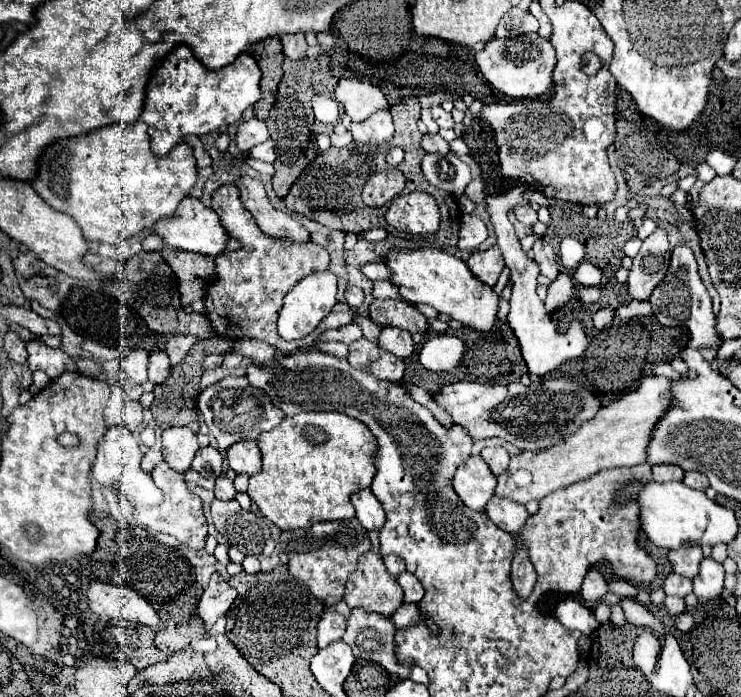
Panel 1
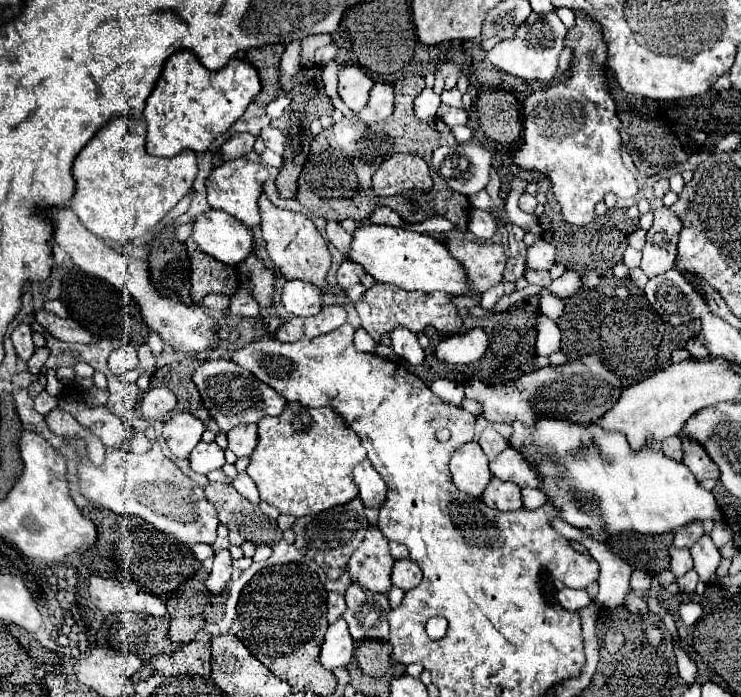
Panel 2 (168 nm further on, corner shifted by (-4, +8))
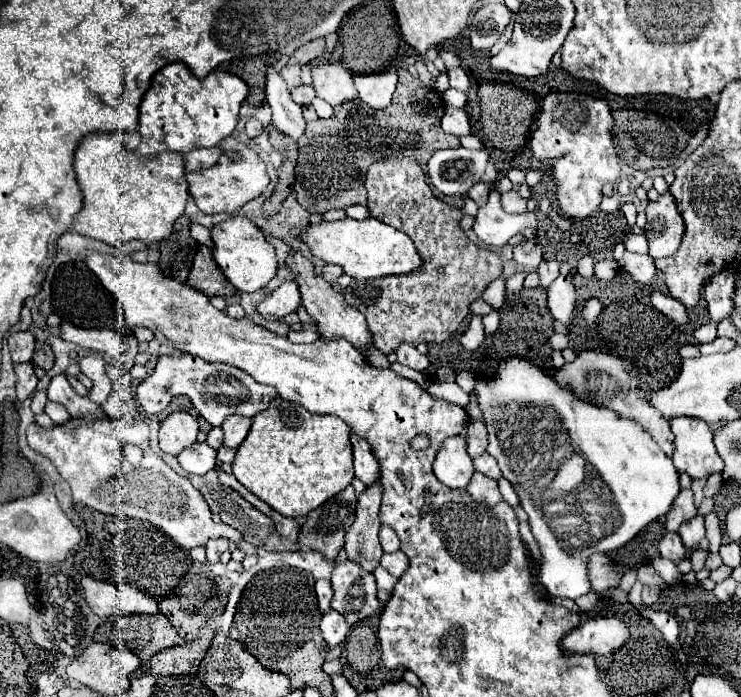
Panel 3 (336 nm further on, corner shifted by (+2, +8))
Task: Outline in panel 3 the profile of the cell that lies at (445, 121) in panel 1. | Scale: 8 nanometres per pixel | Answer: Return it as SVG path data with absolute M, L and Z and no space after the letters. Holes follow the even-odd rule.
M445 106L445 114L441 118L441 128L449 134L455 134L455 136L463 136L463 134L469 134L471 132L471 126L469 126L469 116L465 110L461 108L453 108L453 106Z

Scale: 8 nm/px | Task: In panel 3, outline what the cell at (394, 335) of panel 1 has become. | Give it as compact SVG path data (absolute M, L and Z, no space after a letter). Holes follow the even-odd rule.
M403 342L403 344L395 350L395 354L397 354L397 362L401 362L401 364L413 368L413 370L423 372L423 370L427 370L427 366L429 366L427 356L419 354L417 348L411 346L411 344L405 344L405 342Z

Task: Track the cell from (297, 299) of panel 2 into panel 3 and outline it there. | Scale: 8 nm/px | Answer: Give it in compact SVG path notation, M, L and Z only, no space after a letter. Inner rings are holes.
M285 280L279 288L275 288L259 306L257 310L269 320L281 320L283 316L297 312L301 306L301 294L293 280Z

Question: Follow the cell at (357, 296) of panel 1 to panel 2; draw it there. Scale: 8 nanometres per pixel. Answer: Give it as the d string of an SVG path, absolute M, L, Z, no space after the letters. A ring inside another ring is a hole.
M345 260L345 262L339 266L339 270L337 270L337 284L339 284L343 290L347 290L347 288L351 288L353 284L357 284L357 282L361 280L361 276L365 276L363 270L359 270L359 266L355 266L353 262Z

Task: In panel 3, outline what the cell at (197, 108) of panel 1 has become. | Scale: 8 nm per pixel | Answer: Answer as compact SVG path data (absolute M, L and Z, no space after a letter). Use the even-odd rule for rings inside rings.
M173 62L153 76L139 104L141 144L133 152L139 156L161 154L165 150L187 154L197 148L217 146L233 132L245 96L247 84L231 72L213 70L207 78L199 80L183 62Z

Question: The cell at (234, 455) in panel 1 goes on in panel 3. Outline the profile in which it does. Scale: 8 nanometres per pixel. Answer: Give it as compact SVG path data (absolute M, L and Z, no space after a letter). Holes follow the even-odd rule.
M229 416L225 418L225 422L221 424L223 432L225 432L225 446L237 450L241 446L241 442L247 438L249 428L251 428L251 418L247 416Z

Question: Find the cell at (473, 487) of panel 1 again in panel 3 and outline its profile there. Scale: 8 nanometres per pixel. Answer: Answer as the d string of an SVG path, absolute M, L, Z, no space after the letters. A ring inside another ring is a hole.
M453 436L443 442L433 462L433 472L445 486L453 490L467 488L469 478L473 476L473 460L465 450L465 438Z

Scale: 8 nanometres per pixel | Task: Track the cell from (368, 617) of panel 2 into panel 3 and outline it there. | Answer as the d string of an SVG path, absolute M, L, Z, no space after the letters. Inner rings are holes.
M347 560L345 564L337 564L331 584L335 590L331 608L343 614L349 626L381 614L383 604L377 598L375 578L373 574L361 570L355 562Z

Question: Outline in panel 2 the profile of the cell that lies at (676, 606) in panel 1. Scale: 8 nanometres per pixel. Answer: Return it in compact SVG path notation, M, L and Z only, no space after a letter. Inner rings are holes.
M689 570L687 574L683 574L683 576L677 580L677 584L679 584L681 592L695 592L697 582L699 582L699 576L697 576L697 572L695 572L695 570Z

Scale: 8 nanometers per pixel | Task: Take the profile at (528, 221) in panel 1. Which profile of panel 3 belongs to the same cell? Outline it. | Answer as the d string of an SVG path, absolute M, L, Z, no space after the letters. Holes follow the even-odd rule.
M509 190L509 192L505 192L505 194L501 196L501 202L503 202L503 208L505 208L505 210L515 212L515 214L527 210L527 200L523 200L523 198L519 196L517 190Z

